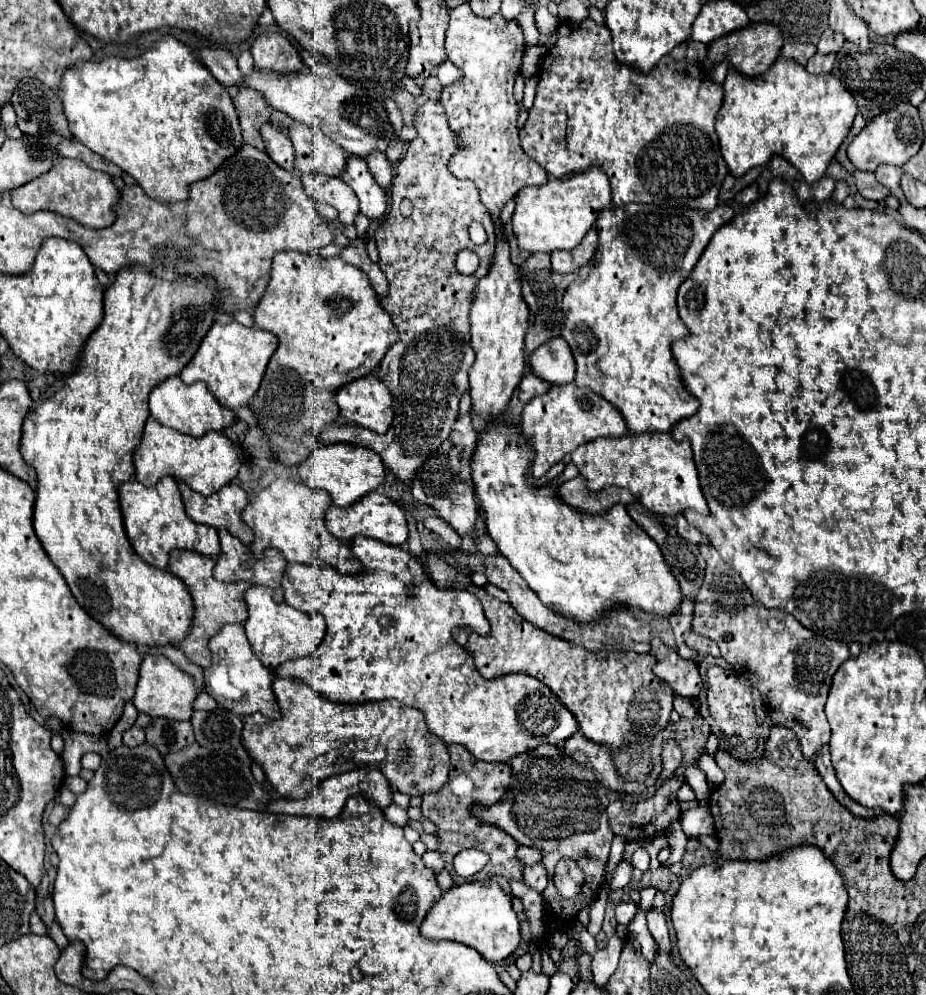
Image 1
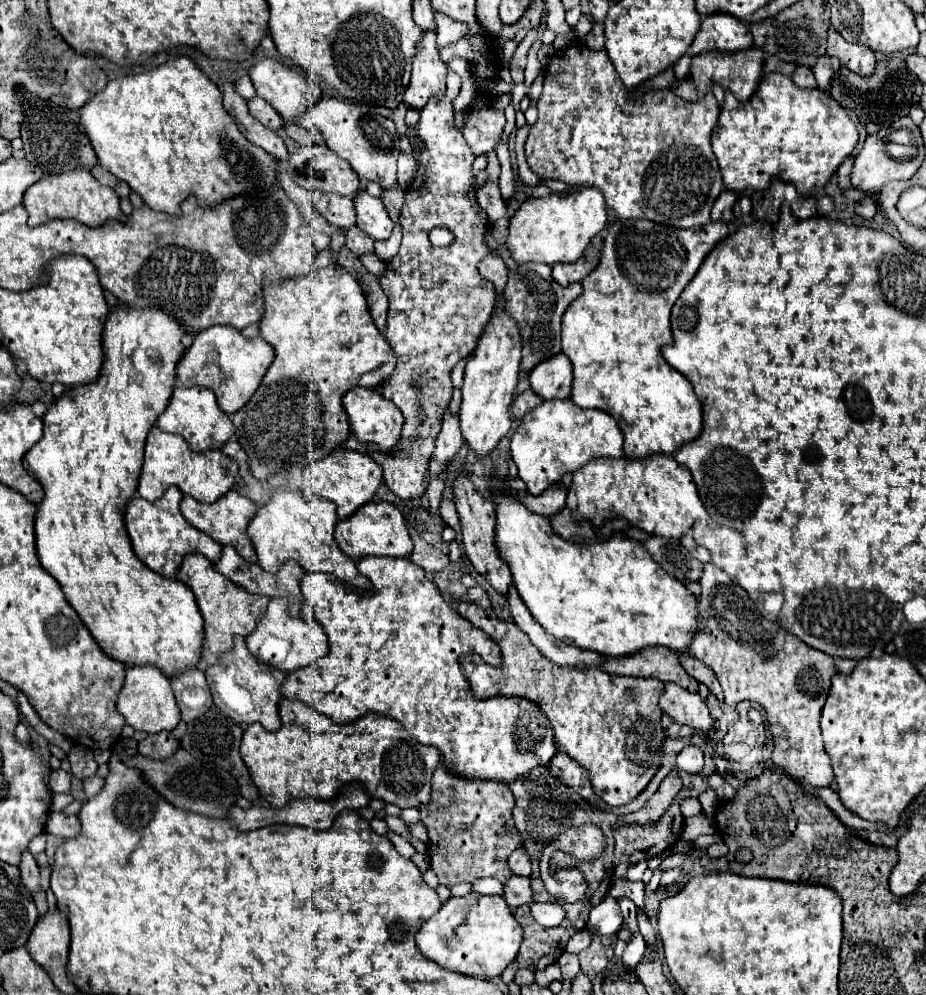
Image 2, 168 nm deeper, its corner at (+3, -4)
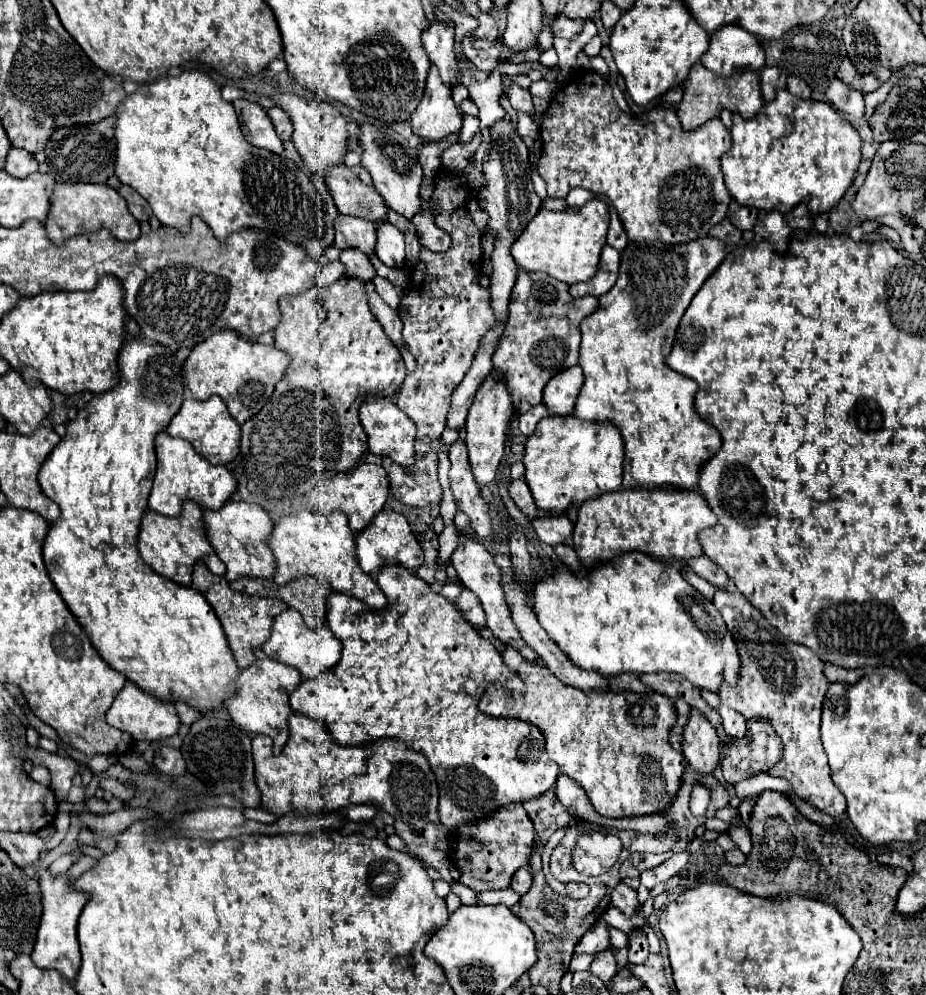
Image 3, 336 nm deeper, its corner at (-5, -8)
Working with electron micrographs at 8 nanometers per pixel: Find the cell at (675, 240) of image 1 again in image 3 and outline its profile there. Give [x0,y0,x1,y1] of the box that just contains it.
[574,237,726,491]

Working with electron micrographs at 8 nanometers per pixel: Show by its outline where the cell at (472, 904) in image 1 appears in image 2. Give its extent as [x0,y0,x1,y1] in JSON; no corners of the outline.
[416,893,522,979]

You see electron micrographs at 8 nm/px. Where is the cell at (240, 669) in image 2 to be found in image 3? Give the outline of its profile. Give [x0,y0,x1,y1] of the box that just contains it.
[224,649,302,753]

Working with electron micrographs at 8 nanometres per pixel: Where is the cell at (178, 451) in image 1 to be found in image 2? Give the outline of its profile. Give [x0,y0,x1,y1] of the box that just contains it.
[138,427,238,503]

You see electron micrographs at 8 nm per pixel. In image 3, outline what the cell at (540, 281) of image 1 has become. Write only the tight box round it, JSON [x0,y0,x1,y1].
[492,269,596,413]

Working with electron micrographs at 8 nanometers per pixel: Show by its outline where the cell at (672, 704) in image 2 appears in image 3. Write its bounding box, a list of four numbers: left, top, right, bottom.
[682,711,720,773]

